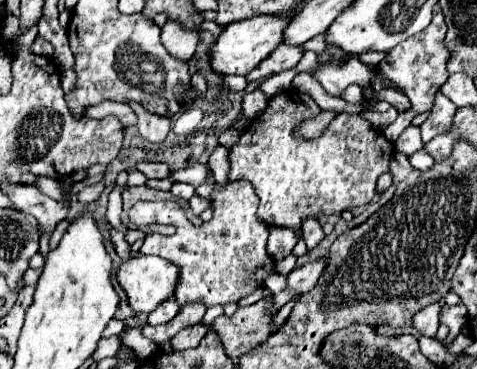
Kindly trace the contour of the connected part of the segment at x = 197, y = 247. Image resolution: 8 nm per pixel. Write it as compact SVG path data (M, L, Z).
M228 180L228 186L214 186L208 200L214 210L210 222L202 226L186 224L172 236L150 234L140 248L140 254L156 254L178 266L180 284L176 282L174 298L180 306L198 298L202 298L206 306L238 302L258 290L264 280L274 274L274 260L266 252L270 230L256 218L258 198L252 184L248 180Z

